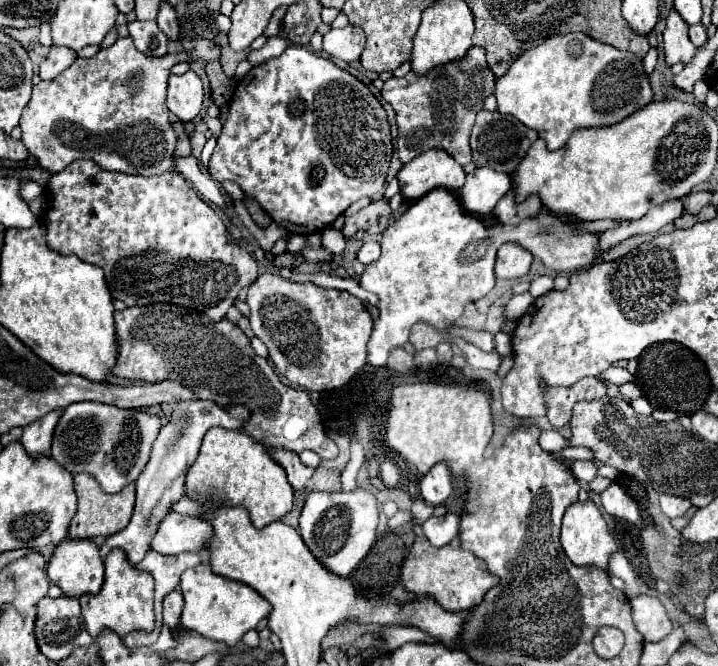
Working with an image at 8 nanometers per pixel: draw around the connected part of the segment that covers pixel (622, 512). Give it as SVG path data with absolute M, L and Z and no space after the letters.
M612 482L600 496L602 496L602 506L610 516L616 516L628 522L636 522L640 518L638 504L626 494L626 490L620 484Z

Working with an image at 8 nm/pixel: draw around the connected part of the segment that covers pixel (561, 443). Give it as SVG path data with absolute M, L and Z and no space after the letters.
M544 430L540 434L540 446L546 452L559 455L562 450L566 450L570 446L570 442L560 432L556 432L556 430Z

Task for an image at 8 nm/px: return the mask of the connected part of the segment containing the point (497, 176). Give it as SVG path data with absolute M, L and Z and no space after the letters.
M476 168L460 190L460 200L470 214L490 214L496 202L510 190L510 176L492 168Z

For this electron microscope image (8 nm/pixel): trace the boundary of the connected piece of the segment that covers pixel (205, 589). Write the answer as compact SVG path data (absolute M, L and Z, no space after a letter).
M208 560L186 570L180 576L180 590L184 596L180 626L184 630L194 630L210 640L224 642L228 646L234 646L248 630L256 628L258 622L272 612L270 602L266 602L250 586L214 574Z

